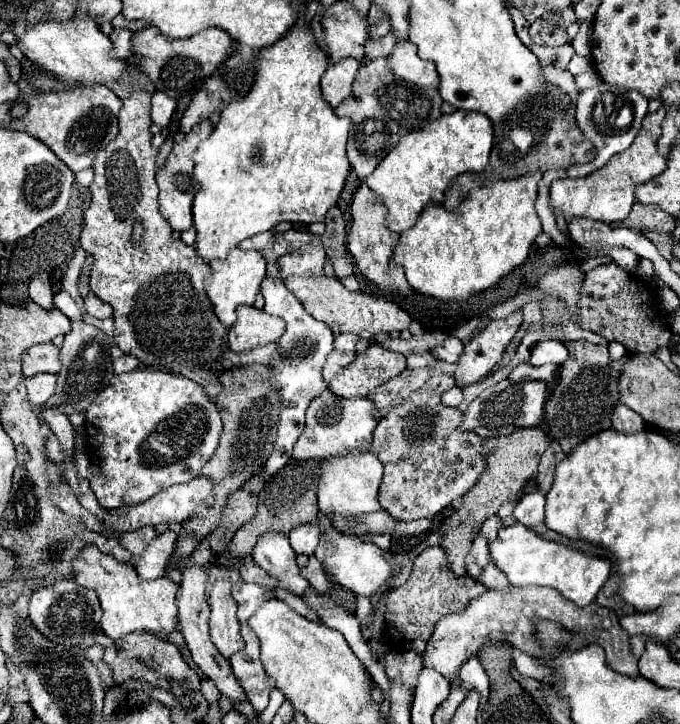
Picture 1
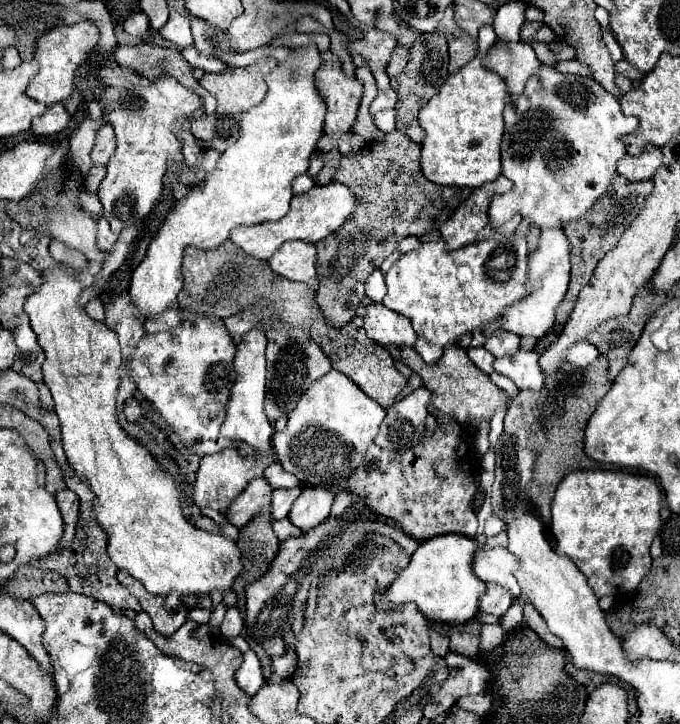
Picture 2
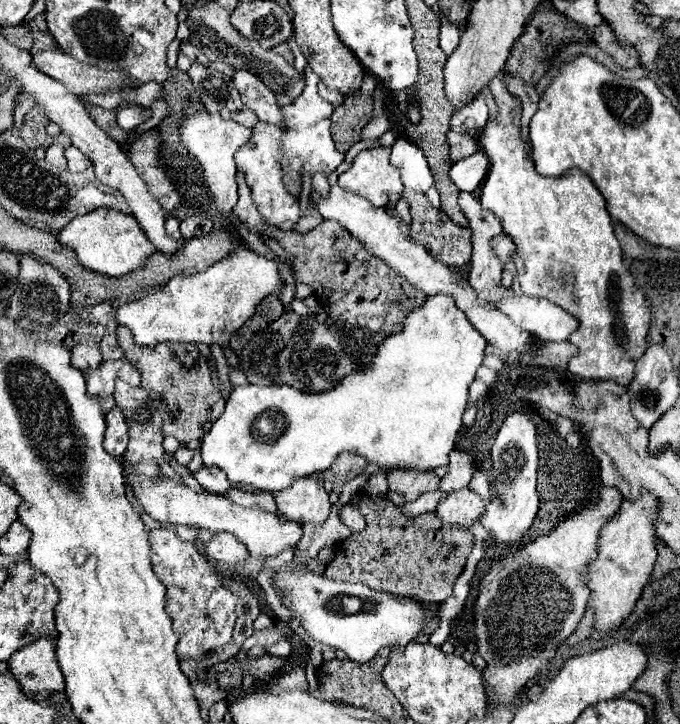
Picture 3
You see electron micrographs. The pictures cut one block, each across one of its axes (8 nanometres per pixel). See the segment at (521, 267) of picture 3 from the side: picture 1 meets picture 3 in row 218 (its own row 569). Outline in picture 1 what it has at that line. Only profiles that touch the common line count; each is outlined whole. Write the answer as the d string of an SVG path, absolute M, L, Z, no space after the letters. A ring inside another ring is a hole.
M520 522L502 526L498 530L498 540L490 544L490 556L494 564L506 574L512 586L550 586L576 606L586 606L594 602L598 590L608 580L612 568L608 558L544 540L540 534Z

